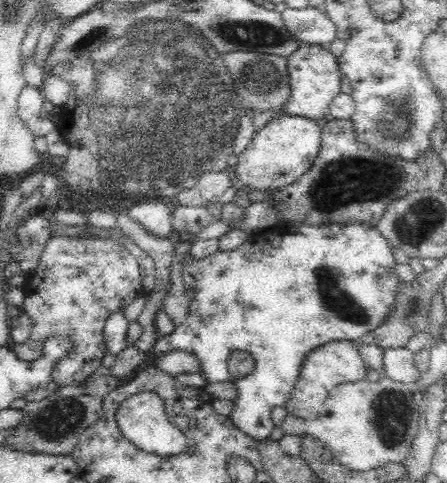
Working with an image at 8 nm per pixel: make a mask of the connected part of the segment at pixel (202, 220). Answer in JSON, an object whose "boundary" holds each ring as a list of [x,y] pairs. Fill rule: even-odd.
{"boundary":[[[179,204],[171,212],[173,231],[182,233],[183,236],[190,236],[206,229],[210,222],[214,221],[210,212],[211,209],[207,205],[196,207]]]}

